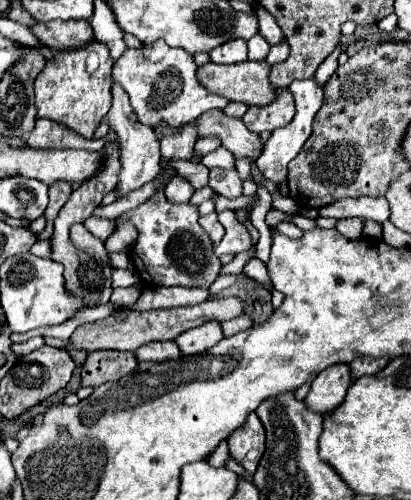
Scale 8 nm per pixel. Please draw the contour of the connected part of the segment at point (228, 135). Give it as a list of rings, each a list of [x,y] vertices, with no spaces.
[[[212,110],[200,116],[198,136],[220,136],[222,146],[234,154],[236,160],[248,158],[254,162],[262,154],[260,136],[250,132],[242,120],[226,116],[222,110]]]

